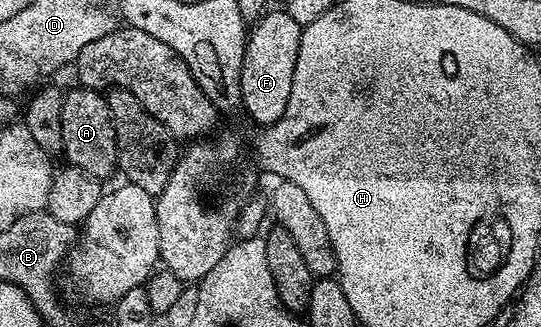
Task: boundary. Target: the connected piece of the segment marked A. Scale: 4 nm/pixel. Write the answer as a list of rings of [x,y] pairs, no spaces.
[[[78,86],[77,91],[64,92],[61,101],[63,145],[61,151],[72,166],[83,169],[98,181],[105,181],[117,167],[117,142],[113,136],[113,119],[109,115],[106,96],[100,90]]]

